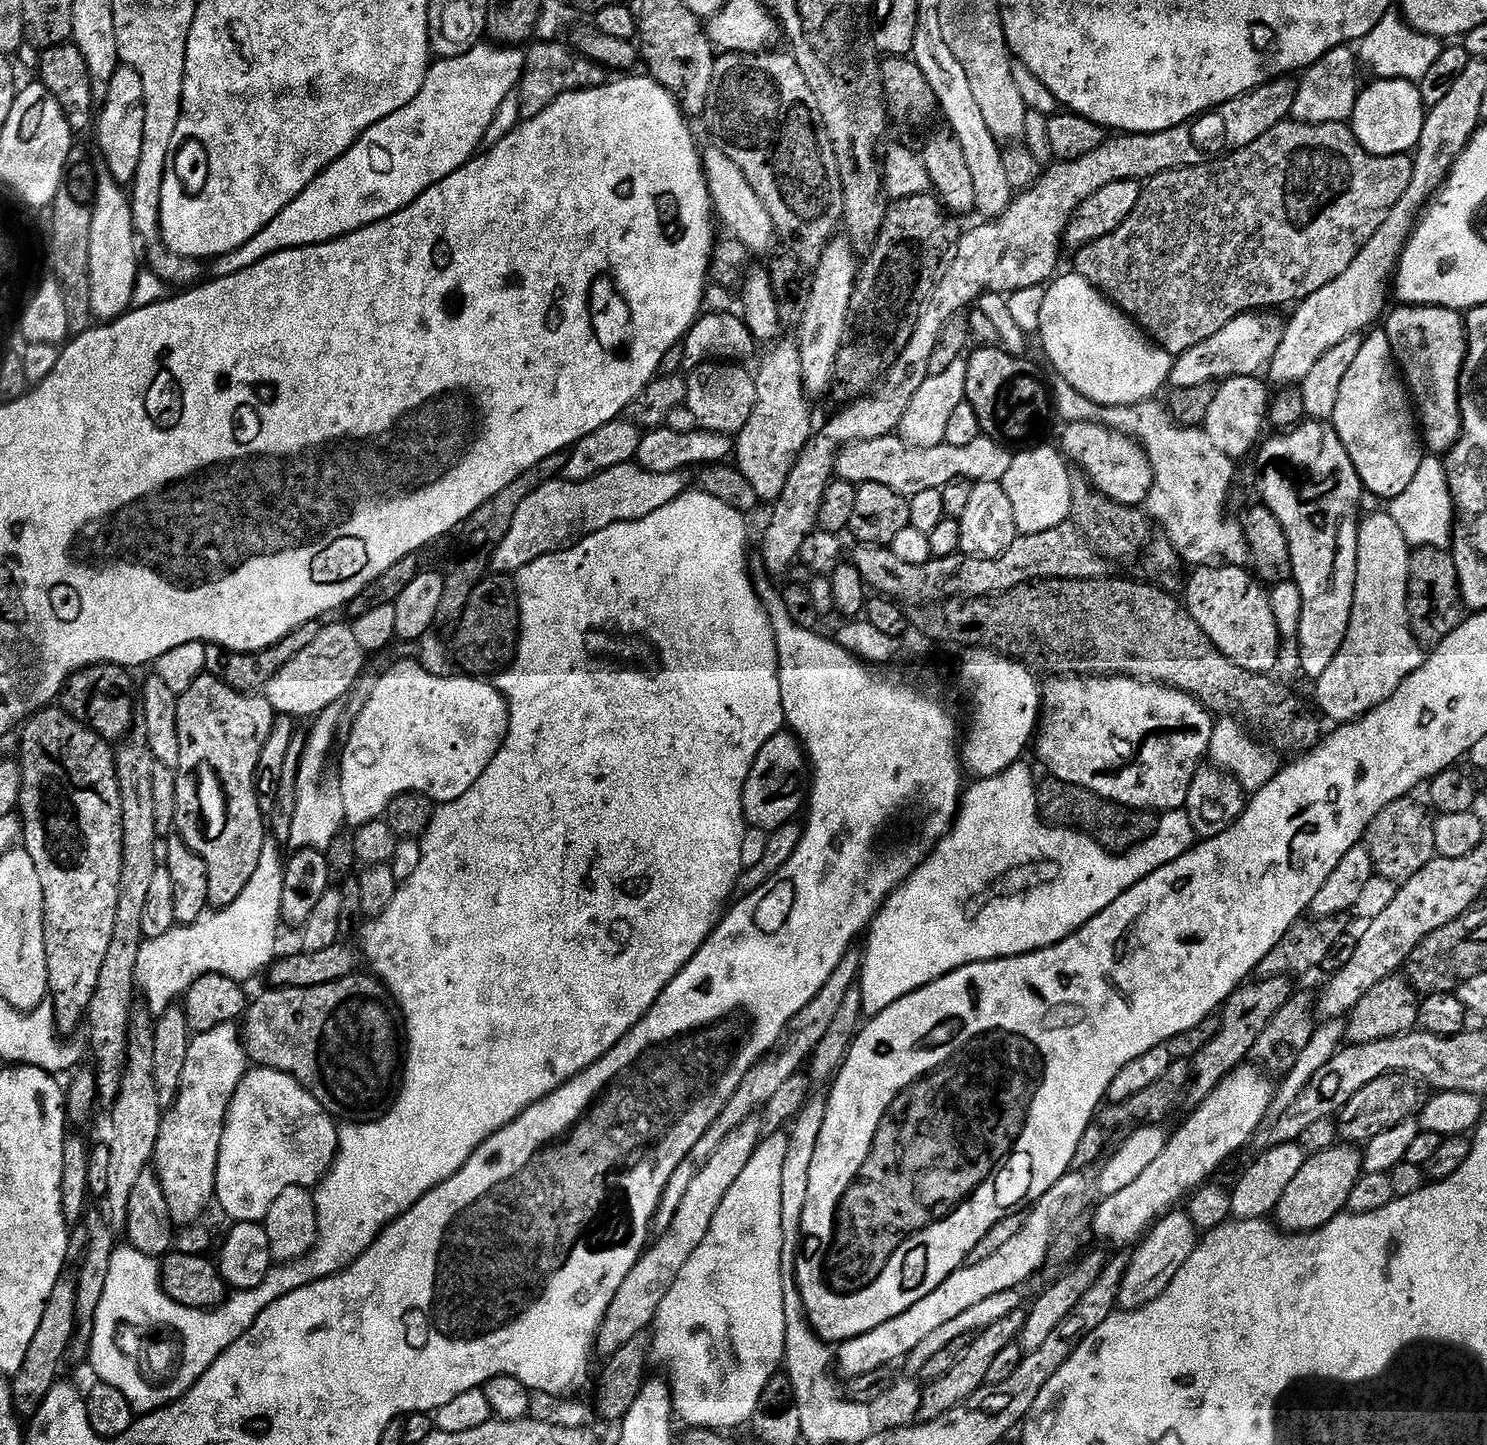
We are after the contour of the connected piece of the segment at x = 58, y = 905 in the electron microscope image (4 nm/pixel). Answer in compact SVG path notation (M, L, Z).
M49 706L36 713L35 716L28 717L23 725L20 736L20 756L18 755L18 763L20 765L20 799L18 803L18 815L22 821L22 846L30 854L30 858L34 858L34 866L38 870L38 882L42 882L42 898L44 899L44 941L46 942L46 970L48 971L48 990L50 993L50 1003L52 1009L56 1012L56 1027L61 1033L68 1034L75 1024L83 1025L88 1015L88 1007L94 998L94 990L98 990L98 973L102 970L102 961L106 959L106 950L110 950L110 937L114 934L114 918L118 914L118 890L122 882L122 794L118 790L118 778L116 777L116 757L114 748L107 740L103 740L97 732L92 732L85 724L75 720L69 712L65 712L63 707Z

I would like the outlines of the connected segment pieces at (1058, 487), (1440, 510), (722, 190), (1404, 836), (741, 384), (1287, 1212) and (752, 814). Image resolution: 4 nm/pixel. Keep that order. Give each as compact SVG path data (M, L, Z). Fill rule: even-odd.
M1033 446L1027 450L1017 451L1010 462L1010 470L1006 470L1002 481L1006 498L1010 498L1010 506L1014 506L1017 533L1022 536L1042 534L1042 530L1054 530L1054 526L1065 523L1072 514L1072 472L1069 461L1055 447L1044 447Z
M1436 454L1425 455L1410 486L1406 486L1406 490L1402 490L1398 498L1390 501L1386 511L1394 518L1394 522L1398 522L1406 542L1413 549L1448 548L1452 542L1456 506L1452 503L1452 491L1448 485L1443 459Z
M710 146L701 155L701 164L704 168L704 180L707 182L708 193L712 198L713 211L717 219L732 232L731 237L742 242L751 255L771 253L770 248L776 243L773 219L769 211L762 204L754 188L742 174L742 170L727 158L726 154L715 146Z
M1416 798L1390 802L1390 806L1386 806L1386 810L1382 810L1382 814L1374 818L1374 822L1368 827L1366 837L1366 847L1370 850L1376 875L1392 880L1397 886L1405 880L1414 878L1414 874L1418 874L1422 866L1426 866L1437 857L1432 825L1433 813L1412 799Z
M709 362L700 364L687 373L686 406L703 431L735 437L742 426L750 422L750 414L756 401L756 378L751 371L747 372L744 368L747 367L736 362Z
M1337 1142L1331 1148L1311 1153L1305 1159L1302 1170L1298 1170L1298 1175L1290 1182L1290 1186L1286 1186L1286 1194L1282 1194L1274 1213L1275 1223L1289 1234L1313 1232L1322 1226L1326 1226L1326 1222L1330 1222L1347 1209L1350 1192L1354 1189L1355 1184L1359 1182L1361 1175L1362 1156L1351 1144Z
M781 730L762 746L746 778L742 794L744 818L754 828L775 830L795 821L806 804L806 753L804 745L791 731Z

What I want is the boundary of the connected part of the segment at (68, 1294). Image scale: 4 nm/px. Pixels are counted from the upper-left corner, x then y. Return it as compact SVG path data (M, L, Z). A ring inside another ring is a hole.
M65 1274L58 1278L58 1286L54 1286L54 1294L46 1302L46 1310L42 1310L42 1322L34 1334L34 1342L30 1342L30 1350L26 1350L26 1359L22 1362L22 1370L11 1377L12 1401L17 1416L31 1418L38 1414L46 1394L61 1379L60 1367L68 1356L72 1344L76 1340L78 1321L76 1318L76 1286L75 1275Z

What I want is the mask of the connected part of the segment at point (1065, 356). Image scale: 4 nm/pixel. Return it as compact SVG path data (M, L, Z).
M1075 274L1057 275L1045 287L1038 339L1049 362L1056 367L1055 375L1101 406L1130 406L1159 397L1159 392L1165 391L1172 378L1174 358L1171 354L1149 338L1144 329L1116 307L1096 285Z

